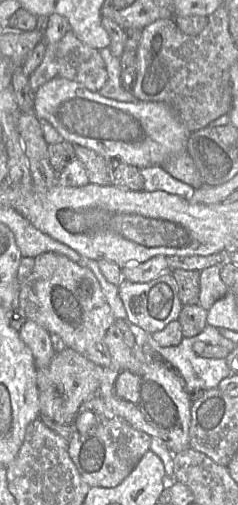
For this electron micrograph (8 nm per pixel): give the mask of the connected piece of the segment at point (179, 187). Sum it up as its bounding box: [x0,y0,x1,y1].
[140,165,195,199]

